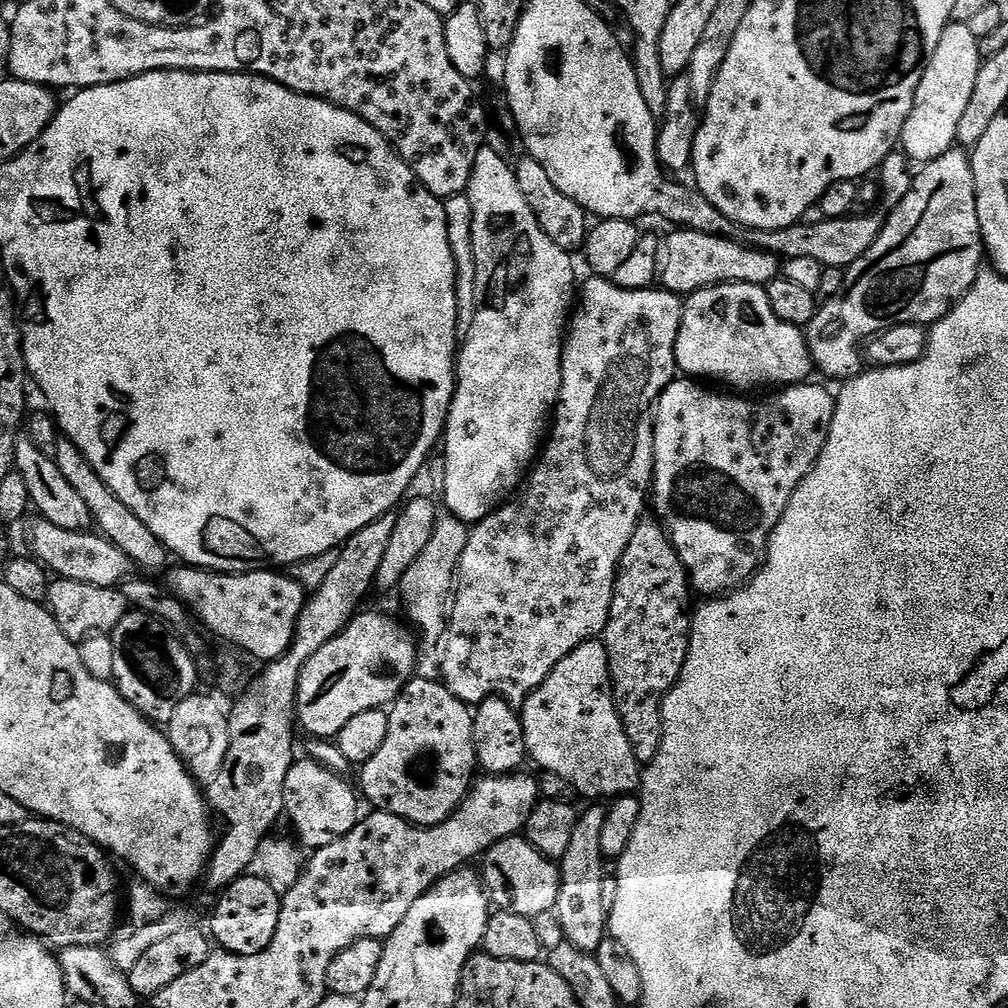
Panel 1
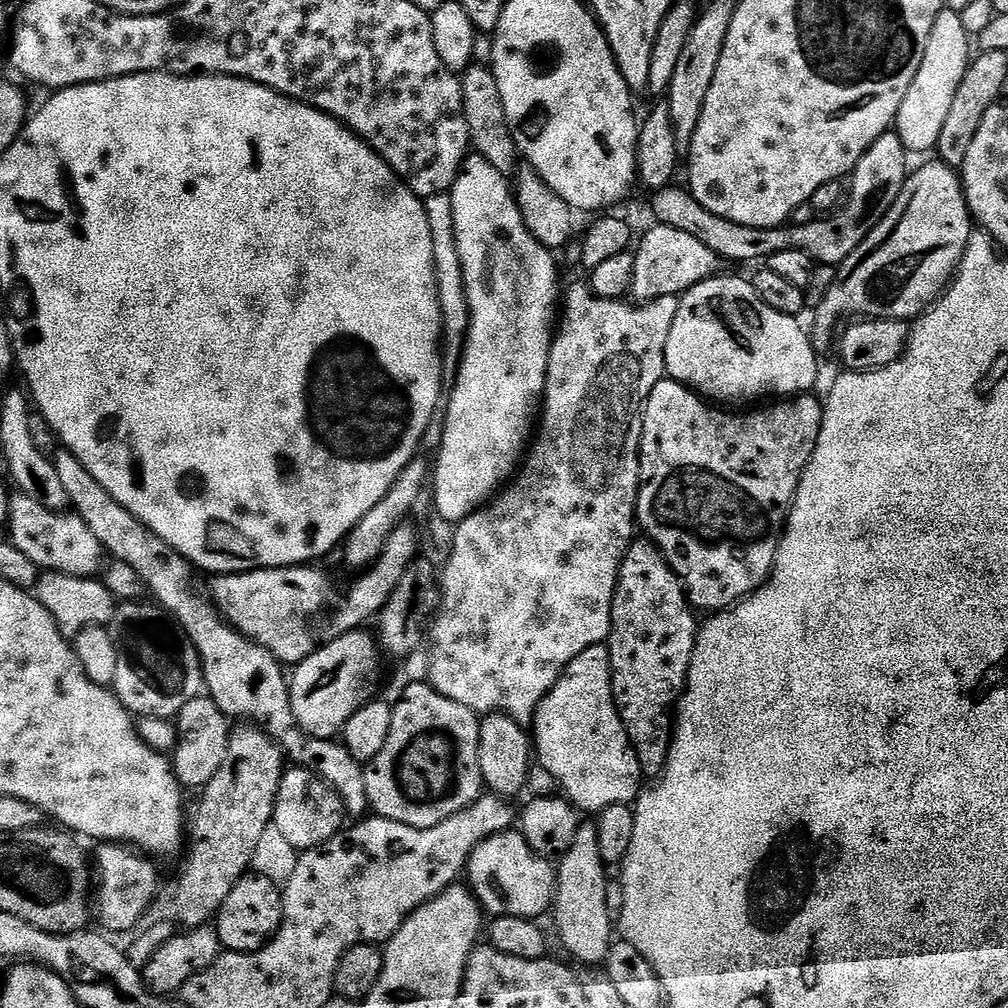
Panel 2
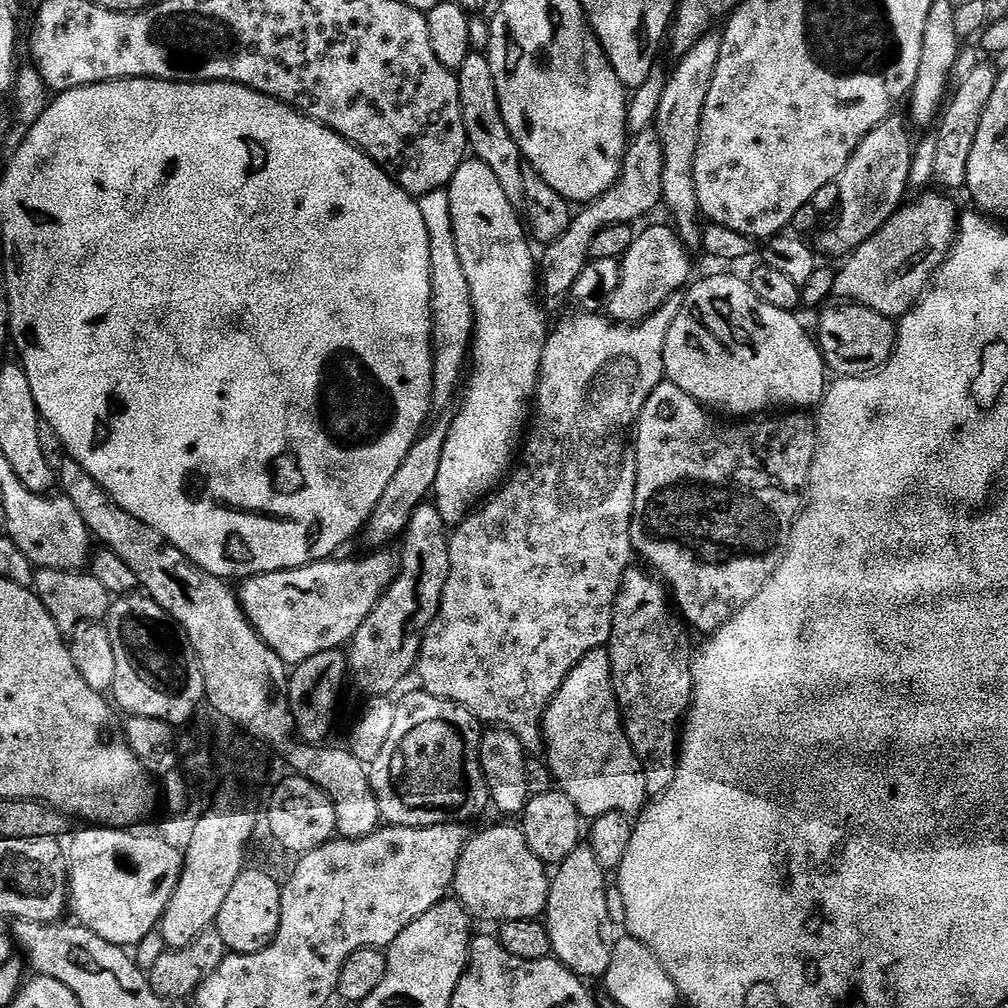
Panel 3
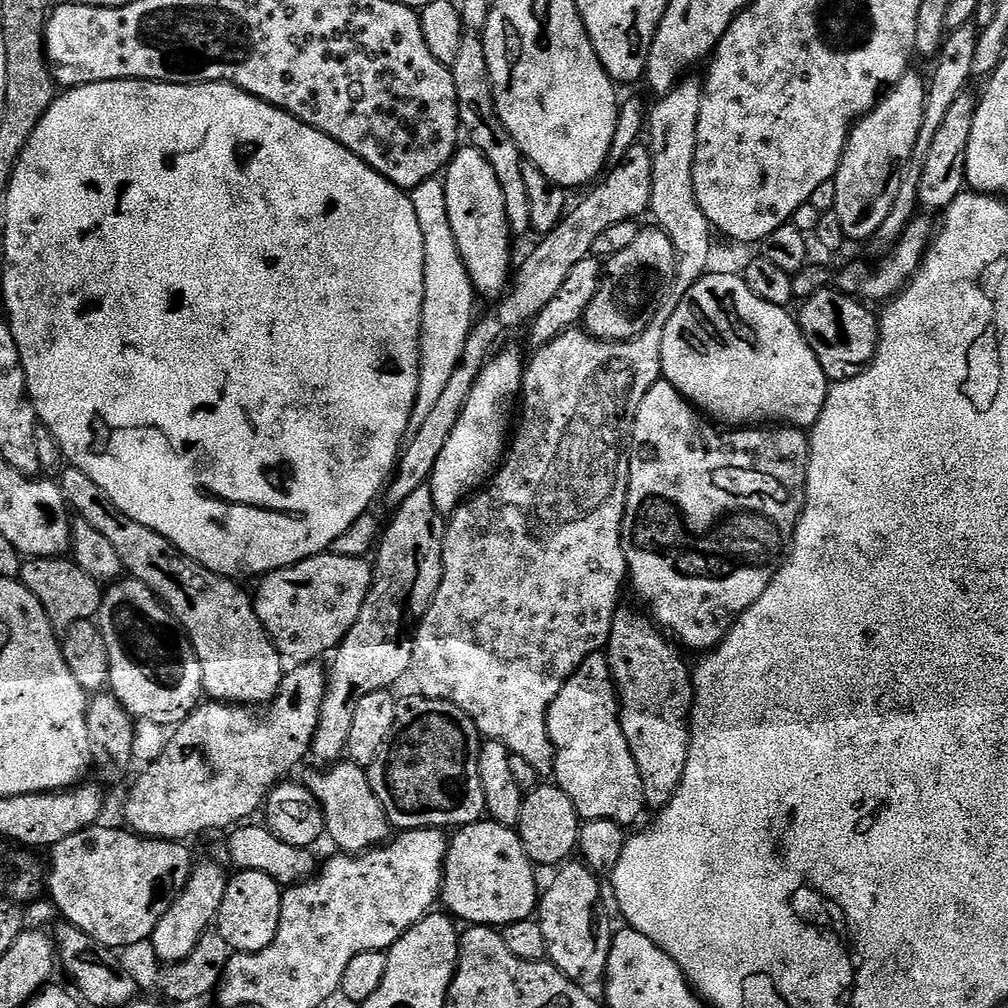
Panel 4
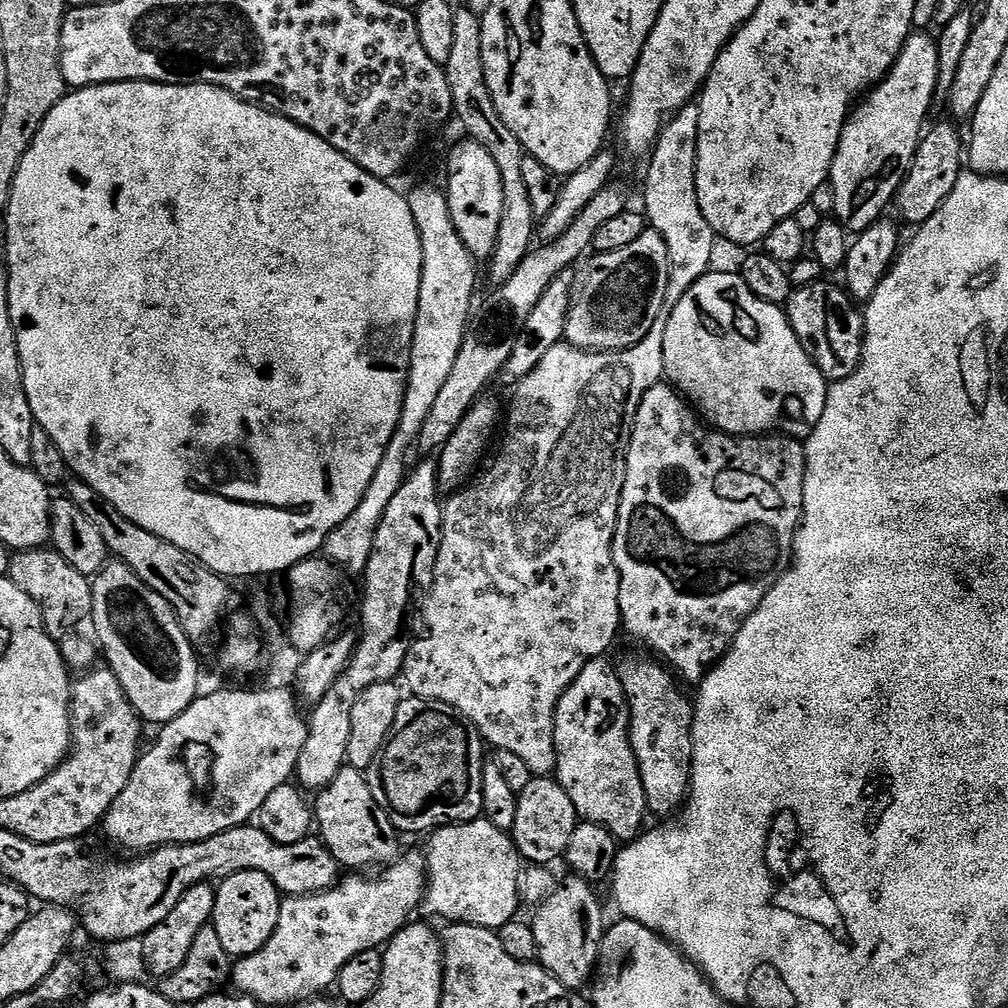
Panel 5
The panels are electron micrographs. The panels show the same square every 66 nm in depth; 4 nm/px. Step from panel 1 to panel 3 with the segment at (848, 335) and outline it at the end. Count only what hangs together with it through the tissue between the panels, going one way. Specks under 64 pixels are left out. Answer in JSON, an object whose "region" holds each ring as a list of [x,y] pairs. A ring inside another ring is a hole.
{"region":[[[930,191],[917,195],[920,197],[913,204],[905,203],[876,235],[841,263],[845,264],[836,272],[835,290],[841,301],[861,304],[889,318],[905,316],[916,305],[958,235],[958,211],[948,197],[951,195]]]}

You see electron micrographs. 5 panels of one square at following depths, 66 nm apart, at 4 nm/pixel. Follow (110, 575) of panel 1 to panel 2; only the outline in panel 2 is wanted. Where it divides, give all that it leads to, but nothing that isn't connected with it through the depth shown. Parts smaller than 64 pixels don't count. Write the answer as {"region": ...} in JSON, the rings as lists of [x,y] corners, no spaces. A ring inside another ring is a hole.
{"region":[[[16,494],[12,497],[6,528],[12,531],[10,542],[44,572],[96,578],[105,567],[106,553],[102,542],[98,542],[90,526],[86,526],[86,522],[82,522],[82,518],[71,511],[53,510],[34,502],[34,498]]]}

